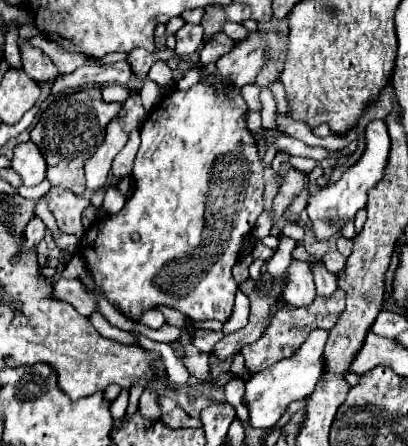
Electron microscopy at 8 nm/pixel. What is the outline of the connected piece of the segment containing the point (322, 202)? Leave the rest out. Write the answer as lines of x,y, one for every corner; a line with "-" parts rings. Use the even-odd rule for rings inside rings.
372,121
366,127
366,151
364,151
364,155
360,157
360,161
356,165
346,169
346,173
342,175
340,181
332,183
328,187
318,187
316,180
323,175
323,170
316,167
308,174
308,207
306,207
306,213
308,213
316,241
328,241
334,235
340,235
340,231
346,227
346,223
354,221
356,213
366,207
368,189
374,187
384,175
384,167
388,163
388,149
390,149
390,135
388,135
386,123
384,121

